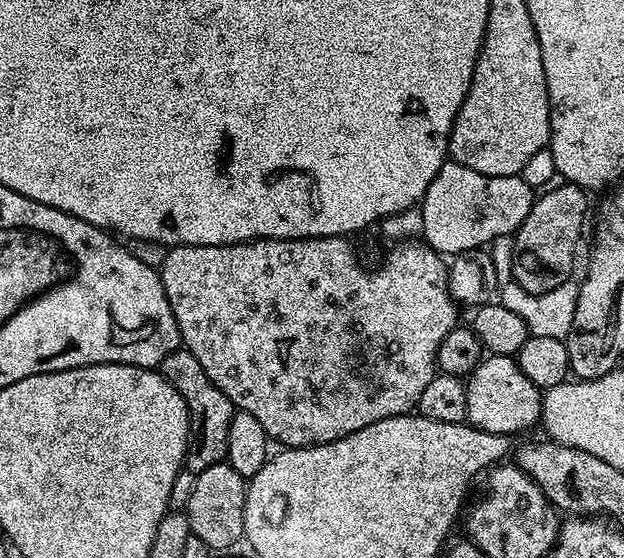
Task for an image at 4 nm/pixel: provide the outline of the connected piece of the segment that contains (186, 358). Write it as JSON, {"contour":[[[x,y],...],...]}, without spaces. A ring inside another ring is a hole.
{"contour":[[[182,347],[171,351],[171,355],[162,359],[159,372],[176,387],[179,395],[183,395],[189,408],[189,454],[169,496],[170,510],[181,511],[186,508],[197,476],[209,465],[226,460],[227,435],[231,431],[235,410],[231,399],[227,399],[211,379],[207,379],[203,367],[199,367],[199,359],[195,359],[189,349]]]}

